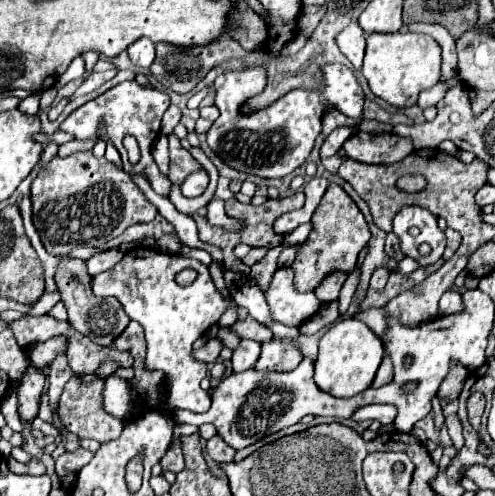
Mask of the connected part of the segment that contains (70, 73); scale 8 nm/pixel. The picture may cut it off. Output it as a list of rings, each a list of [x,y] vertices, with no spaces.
[[[76,56],[76,58],[72,60],[72,64],[68,66],[68,70],[58,78],[56,88],[62,88],[64,84],[68,84],[68,82],[74,80],[74,78],[82,78],[84,72],[86,72],[86,68],[84,68],[84,58],[82,58],[82,56]]]

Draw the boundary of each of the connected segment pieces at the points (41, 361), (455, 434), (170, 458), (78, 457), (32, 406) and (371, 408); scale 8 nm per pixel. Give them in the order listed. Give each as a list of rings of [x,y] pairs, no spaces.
[[[58,336],[58,338],[50,338],[42,344],[38,344],[32,352],[32,362],[40,368],[44,366],[50,366],[58,354],[64,354],[66,352],[66,338],[64,336]]]
[[[456,414],[446,416],[446,428],[448,428],[448,434],[450,434],[452,442],[454,442],[454,448],[460,450],[464,446],[464,436],[462,436],[462,424],[460,424]]]
[[[176,438],[176,442],[172,442],[170,450],[166,452],[166,464],[162,464],[162,470],[164,472],[174,472],[178,474],[180,468],[184,468],[184,454],[182,454],[182,444],[180,444],[180,438]]]
[[[78,448],[76,452],[64,452],[64,454],[56,460],[56,474],[58,474],[60,478],[64,478],[68,472],[80,470],[84,464],[90,462],[92,456],[94,456],[94,454],[88,452],[88,450],[84,450],[84,448]]]
[[[28,362],[28,368],[18,386],[18,416],[20,420],[32,420],[38,414],[38,400],[44,386],[44,372]]]
[[[368,404],[368,406],[360,406],[354,414],[352,420],[354,422],[362,422],[362,420],[378,420],[380,424],[390,424],[396,418],[396,408],[392,408],[390,404]]]

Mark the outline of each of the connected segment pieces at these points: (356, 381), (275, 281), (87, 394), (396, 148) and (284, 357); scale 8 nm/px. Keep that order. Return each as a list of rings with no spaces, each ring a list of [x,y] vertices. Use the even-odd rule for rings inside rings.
[[[356,318],[340,320],[332,328],[328,328],[328,332],[320,340],[318,360],[314,362],[314,382],[318,384],[320,390],[324,390],[336,398],[352,398],[352,396],[364,392],[372,384],[374,374],[382,362],[382,356],[384,356],[382,340],[378,340],[378,336],[364,322],[360,322]],[[320,370],[330,372],[330,374],[338,372],[338,374],[346,374],[346,376],[318,376]]]
[[[278,268],[272,276],[268,290],[264,292],[264,298],[270,306],[272,320],[286,326],[300,326],[312,314],[316,314],[316,310],[320,308],[320,300],[312,292],[296,292],[292,280],[292,268]]]
[[[72,378],[64,386],[64,392],[62,392],[62,398],[60,398],[60,410],[58,410],[62,422],[66,424],[66,428],[72,434],[76,434],[78,438],[94,438],[100,444],[116,440],[124,430],[124,422],[104,410],[102,392],[104,392],[104,380],[92,382],[90,386],[80,386],[80,378]]]
[[[356,132],[344,142],[348,158],[364,164],[394,164],[412,154],[412,140],[396,134],[368,134]]]
[[[270,340],[262,344],[262,354],[256,362],[258,372],[290,372],[302,362],[296,344],[288,340]]]

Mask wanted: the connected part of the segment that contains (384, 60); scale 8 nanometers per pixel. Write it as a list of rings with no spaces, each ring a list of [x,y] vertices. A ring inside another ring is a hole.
[[[396,32],[396,34],[370,34],[362,74],[370,90],[396,108],[414,106],[418,94],[440,82],[442,56],[440,46],[426,34]]]

